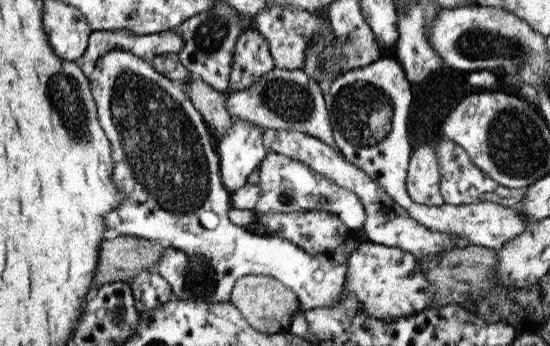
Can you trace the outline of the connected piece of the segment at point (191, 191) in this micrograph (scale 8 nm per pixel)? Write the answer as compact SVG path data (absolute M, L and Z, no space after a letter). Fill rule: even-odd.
M119 48L107 52L98 59L88 80L97 106L100 126L111 144L110 180L116 186L118 194L122 195L122 205L106 214L104 218L106 232L109 236L138 237L157 242L161 246L172 246L188 255L198 254L203 256L213 270L214 294L206 294L206 298L202 298L202 294L194 292L176 292L176 286L170 284L173 297L208 304L226 303L238 279L249 274L263 274L277 278L292 289L304 312L340 309L340 304L345 300L347 260L350 256L350 252L346 251L346 245L340 245L331 256L308 254L281 237L256 236L233 224L229 220L232 201L230 192L223 186L221 178L222 162L217 153L217 140L178 81L170 80L160 74L151 63Z

